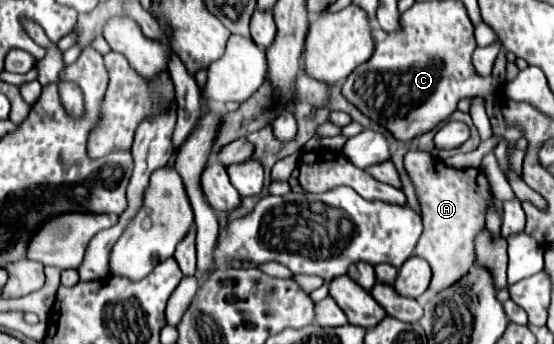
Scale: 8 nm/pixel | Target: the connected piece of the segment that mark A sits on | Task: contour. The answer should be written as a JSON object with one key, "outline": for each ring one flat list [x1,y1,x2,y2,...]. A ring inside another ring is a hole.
{"outline":[[409,150,405,154,405,170,415,186,415,194,421,206,425,230,415,246,415,254,425,258,433,270,433,278,427,290,427,298,459,282,475,264,475,238,485,228,485,218,491,208,491,184,487,174,479,168,455,170,445,166,437,156,421,150]]}

